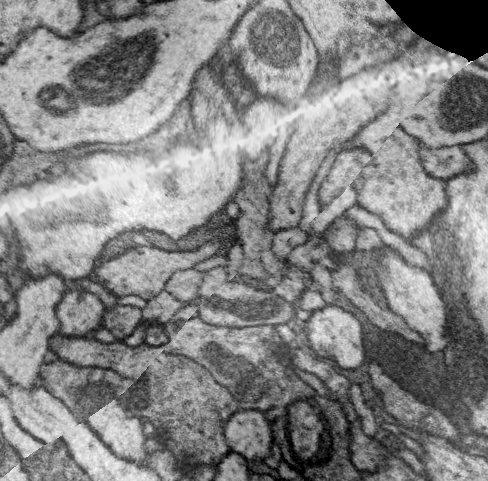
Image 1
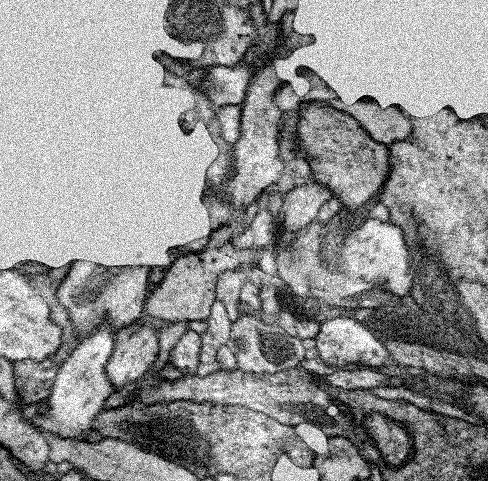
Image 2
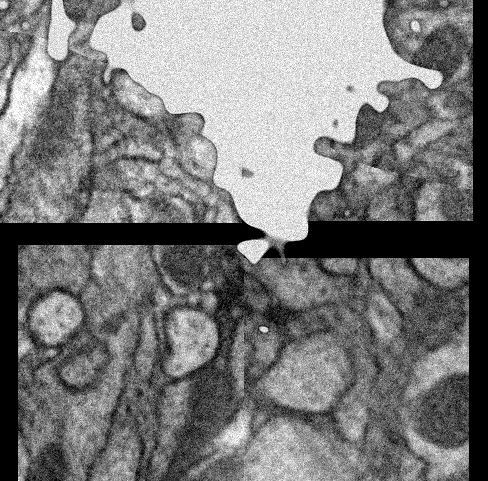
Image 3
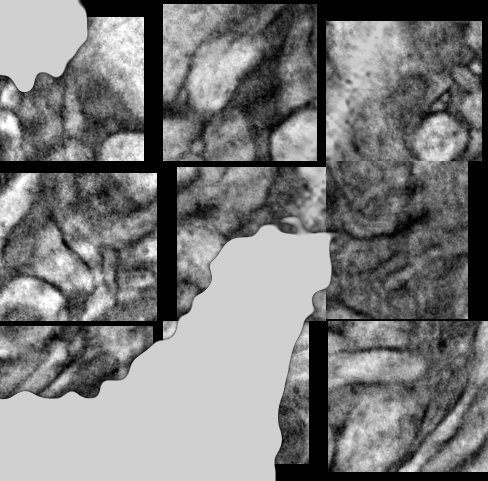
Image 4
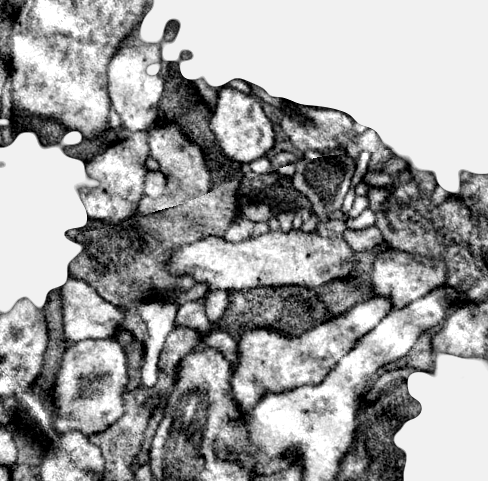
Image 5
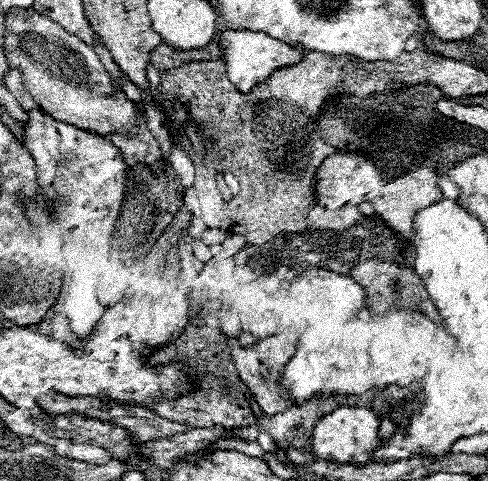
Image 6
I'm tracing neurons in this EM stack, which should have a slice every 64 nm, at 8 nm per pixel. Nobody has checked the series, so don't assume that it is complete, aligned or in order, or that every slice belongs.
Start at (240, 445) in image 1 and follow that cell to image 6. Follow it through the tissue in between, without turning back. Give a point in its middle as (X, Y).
(351, 434)

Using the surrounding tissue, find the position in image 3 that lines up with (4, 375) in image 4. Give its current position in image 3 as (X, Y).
(461, 144)

